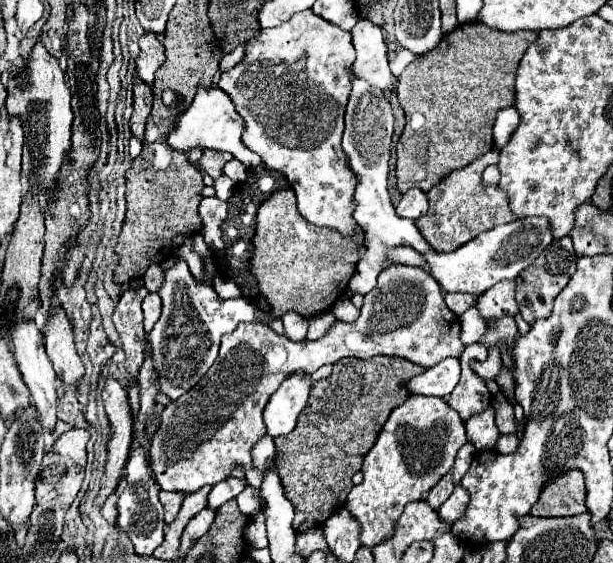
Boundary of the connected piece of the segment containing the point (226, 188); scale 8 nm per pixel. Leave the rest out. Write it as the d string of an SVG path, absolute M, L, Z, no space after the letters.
M223 174L221 178L217 178L217 180L215 180L213 188L215 188L215 196L217 196L217 198L227 200L227 198L231 196L231 192L233 192L233 180L231 180L231 178L227 178L227 176Z

